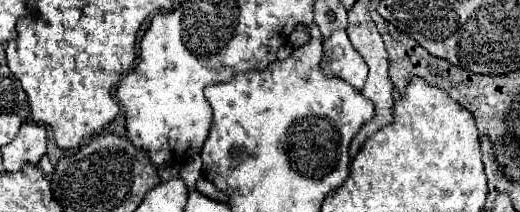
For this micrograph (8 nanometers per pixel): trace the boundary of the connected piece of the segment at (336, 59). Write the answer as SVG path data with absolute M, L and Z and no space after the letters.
M336 30L332 36L324 38L322 50L324 58L320 62L320 68L326 76L342 78L356 90L364 86L364 80L368 76L368 66L362 60L362 56L358 56L358 52L352 48L344 30Z

